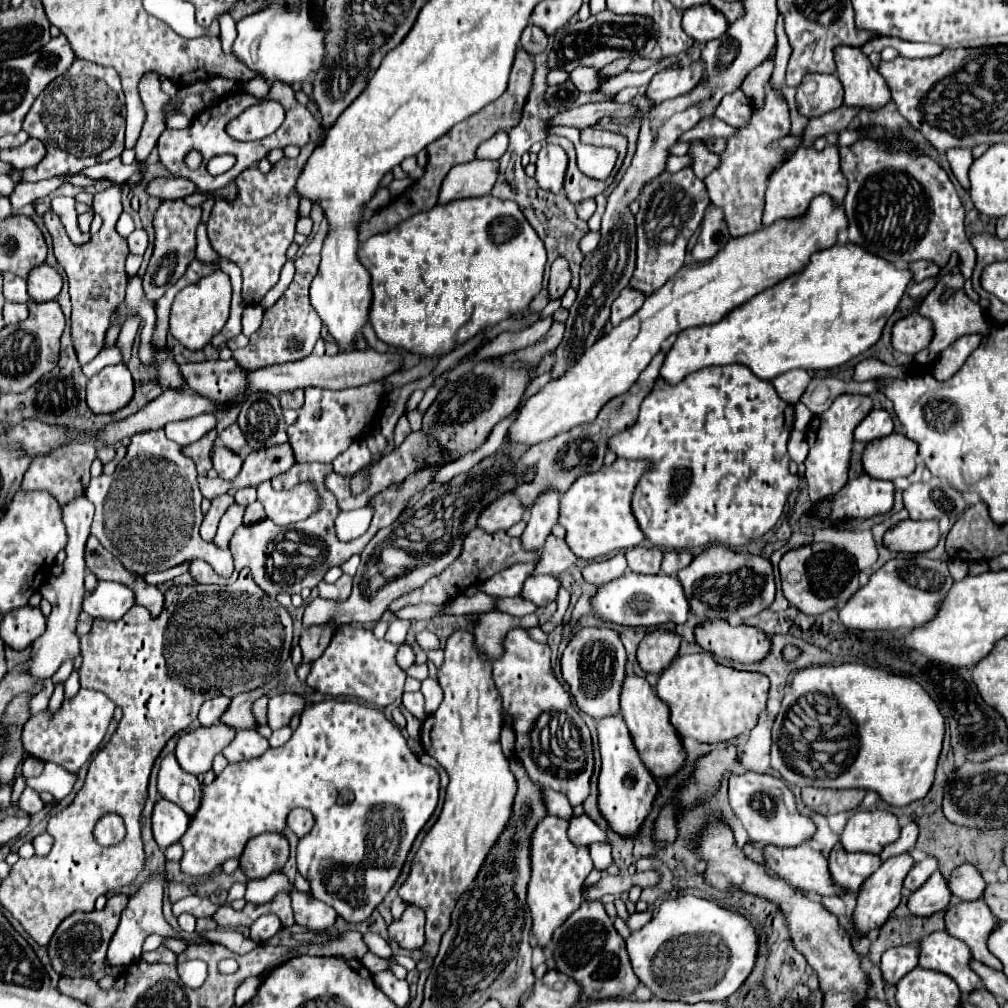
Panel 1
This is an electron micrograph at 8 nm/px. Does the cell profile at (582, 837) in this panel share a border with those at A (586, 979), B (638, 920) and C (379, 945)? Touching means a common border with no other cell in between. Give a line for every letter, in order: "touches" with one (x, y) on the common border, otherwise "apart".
A: apart
B: apart
C: apart

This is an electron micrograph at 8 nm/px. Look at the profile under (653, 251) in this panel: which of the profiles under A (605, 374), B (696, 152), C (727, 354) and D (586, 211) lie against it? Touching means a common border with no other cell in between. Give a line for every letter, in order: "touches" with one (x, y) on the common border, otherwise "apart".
A: touches (667, 280)
B: touches (695, 174)
C: apart
D: apart

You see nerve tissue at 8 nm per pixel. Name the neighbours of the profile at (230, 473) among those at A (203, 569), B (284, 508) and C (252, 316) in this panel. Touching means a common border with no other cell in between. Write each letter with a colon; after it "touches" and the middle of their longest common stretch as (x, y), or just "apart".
A: apart
B: apart
C: apart

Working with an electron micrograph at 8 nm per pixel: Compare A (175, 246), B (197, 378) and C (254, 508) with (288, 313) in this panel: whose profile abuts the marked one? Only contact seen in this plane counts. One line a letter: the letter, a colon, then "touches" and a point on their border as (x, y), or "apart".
A: apart
B: touches (239, 364)
C: apart

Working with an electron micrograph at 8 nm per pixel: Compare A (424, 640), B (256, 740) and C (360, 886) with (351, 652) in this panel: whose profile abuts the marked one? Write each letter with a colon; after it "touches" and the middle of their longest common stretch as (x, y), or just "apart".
A: apart
B: apart
C: touches (357, 700)

